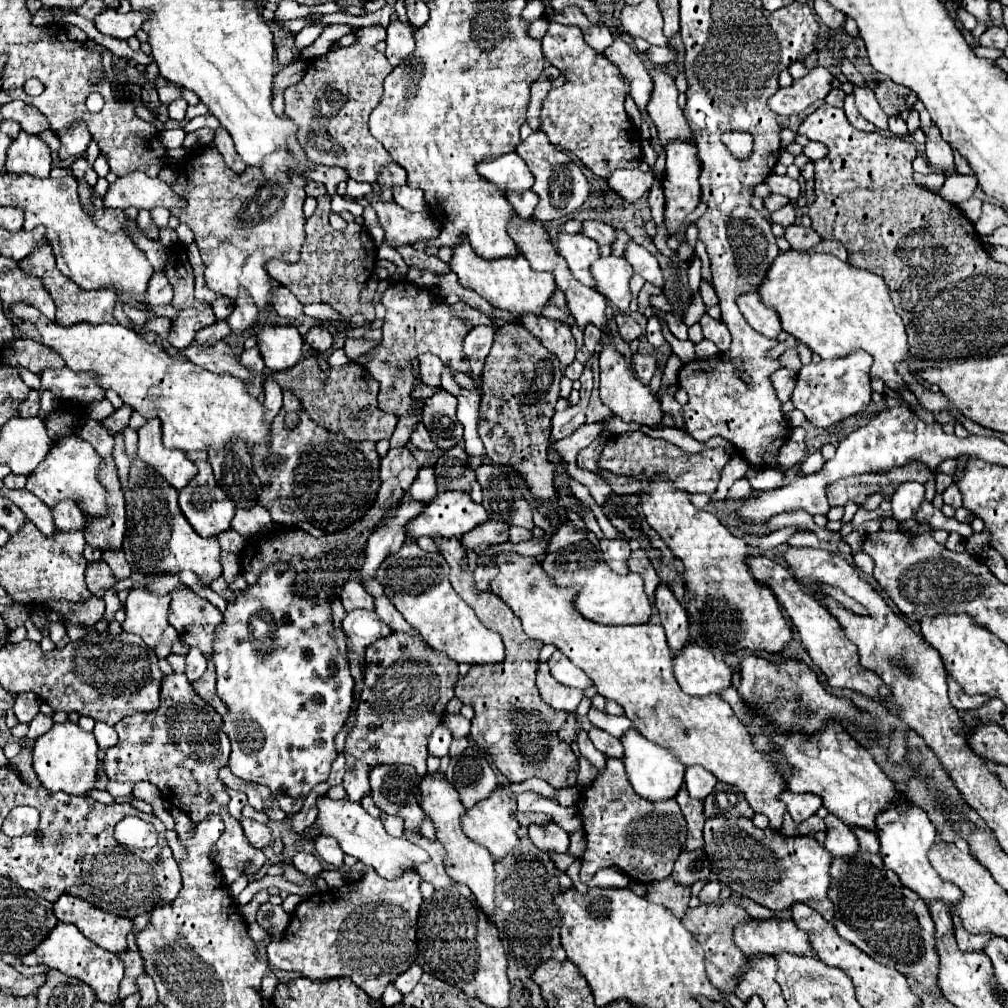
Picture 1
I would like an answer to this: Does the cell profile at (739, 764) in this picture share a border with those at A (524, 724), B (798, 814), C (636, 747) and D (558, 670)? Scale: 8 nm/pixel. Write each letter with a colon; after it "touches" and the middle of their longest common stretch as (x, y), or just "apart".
A: touches (515, 615)
B: touches (782, 801)
C: touches (660, 745)
D: touches (577, 666)

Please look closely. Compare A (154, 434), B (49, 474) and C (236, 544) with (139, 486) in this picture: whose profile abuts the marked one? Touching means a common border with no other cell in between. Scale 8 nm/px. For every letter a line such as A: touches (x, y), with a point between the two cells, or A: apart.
A: touches (158, 473)
B: apart
C: touches (219, 543)

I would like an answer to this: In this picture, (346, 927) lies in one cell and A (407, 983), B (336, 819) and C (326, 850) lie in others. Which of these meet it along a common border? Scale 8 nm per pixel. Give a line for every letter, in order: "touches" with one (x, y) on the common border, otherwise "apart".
A: touches (402, 973)
B: touches (390, 879)
C: apart

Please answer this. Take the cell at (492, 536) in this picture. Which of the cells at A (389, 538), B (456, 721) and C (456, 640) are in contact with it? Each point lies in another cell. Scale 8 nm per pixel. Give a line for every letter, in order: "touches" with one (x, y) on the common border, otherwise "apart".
A: apart
B: apart
C: apart

